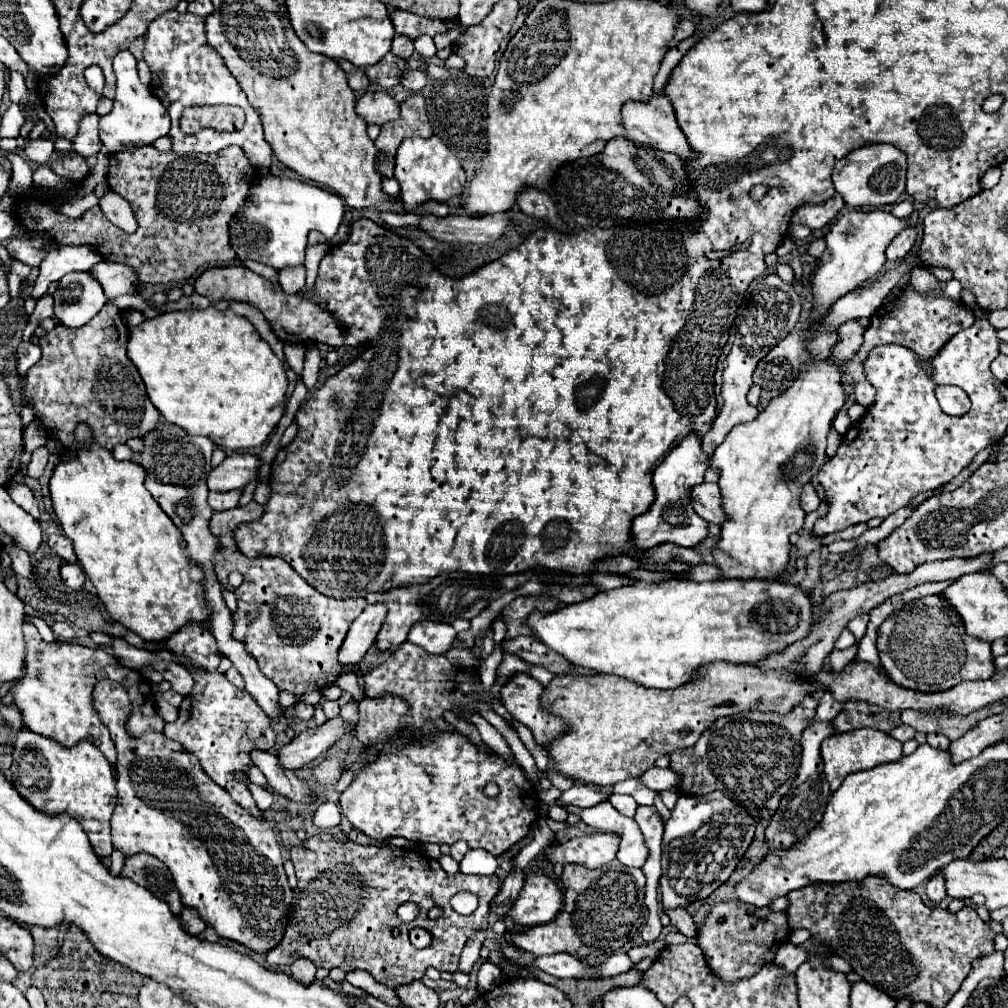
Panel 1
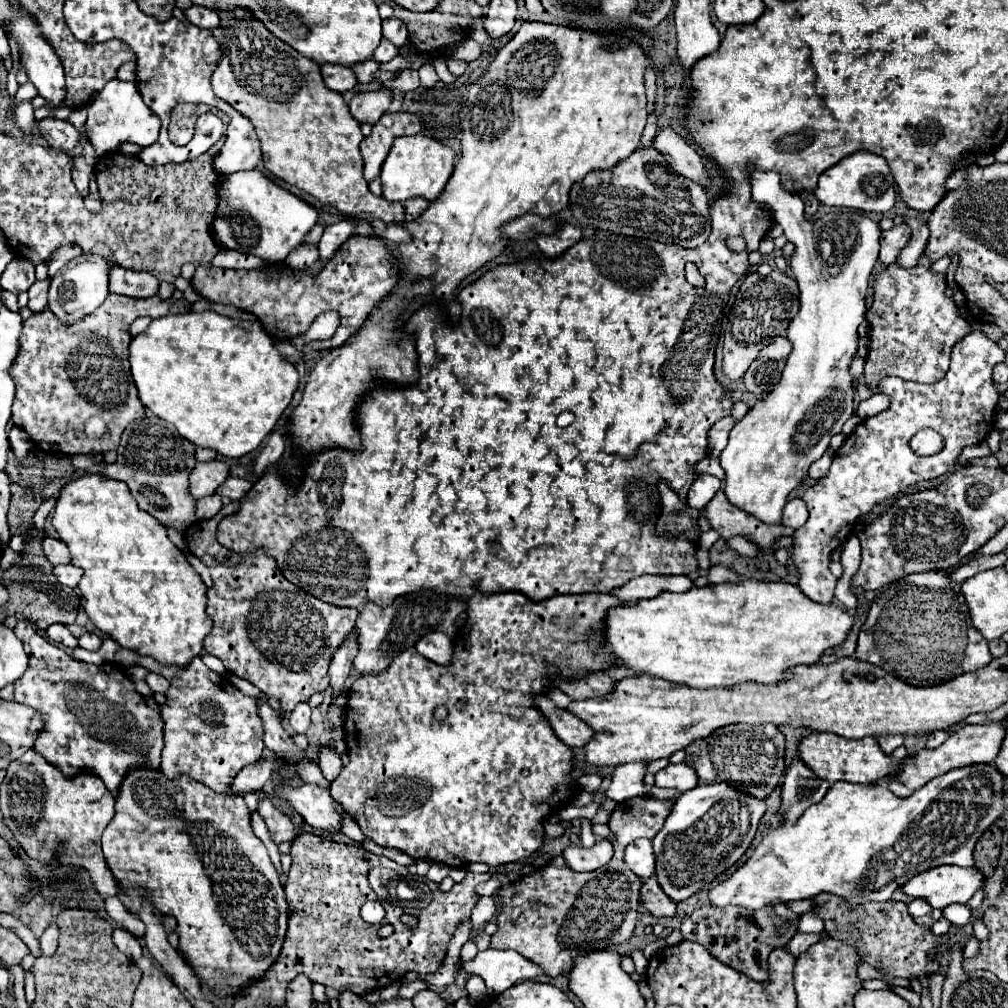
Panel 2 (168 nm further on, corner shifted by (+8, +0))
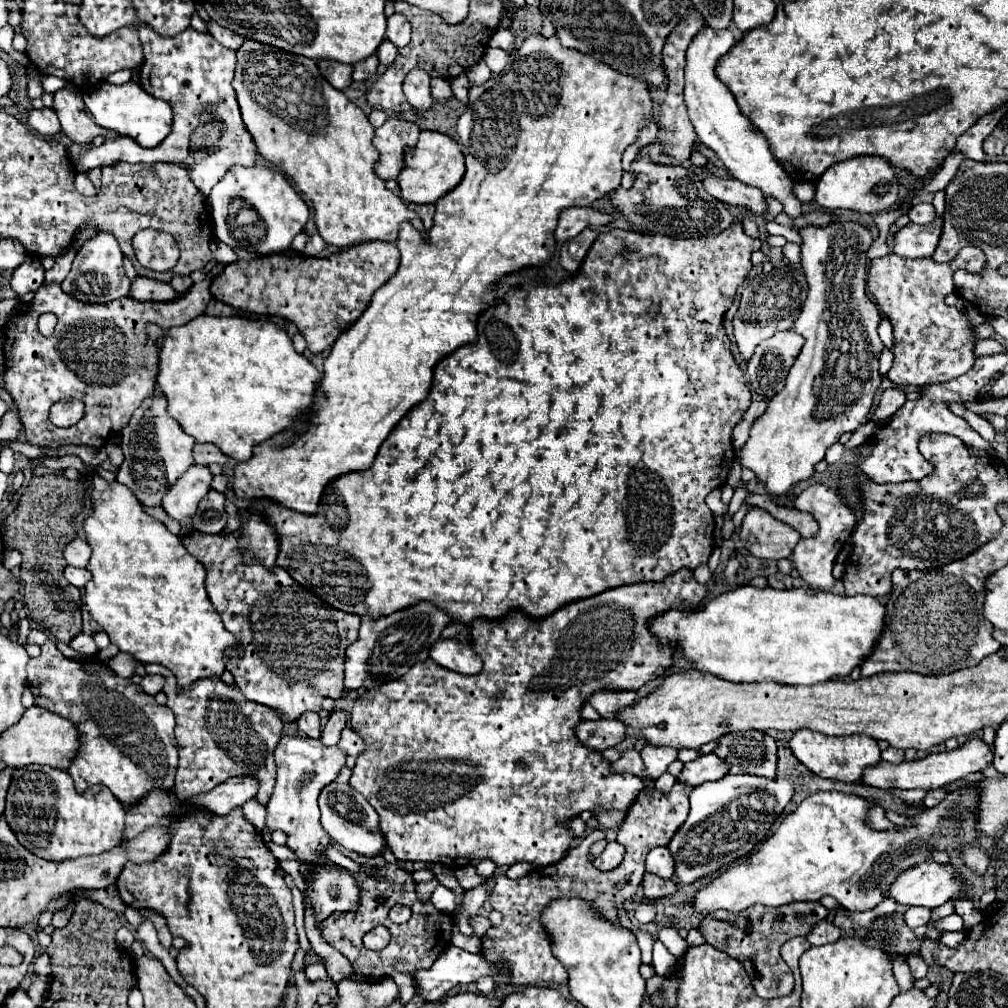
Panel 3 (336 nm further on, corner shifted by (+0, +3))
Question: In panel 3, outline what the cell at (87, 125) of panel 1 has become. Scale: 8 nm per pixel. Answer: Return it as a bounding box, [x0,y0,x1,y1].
[29,108,61,138]

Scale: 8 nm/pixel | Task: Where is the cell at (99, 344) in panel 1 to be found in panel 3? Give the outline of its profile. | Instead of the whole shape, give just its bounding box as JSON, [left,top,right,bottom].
[3,280,209,448]

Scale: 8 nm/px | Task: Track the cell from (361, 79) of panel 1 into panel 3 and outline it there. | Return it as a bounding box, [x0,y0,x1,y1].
[317,60,353,90]

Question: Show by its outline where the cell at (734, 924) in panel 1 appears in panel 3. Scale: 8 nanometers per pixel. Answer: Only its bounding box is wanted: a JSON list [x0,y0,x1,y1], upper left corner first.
[699,902,827,998]

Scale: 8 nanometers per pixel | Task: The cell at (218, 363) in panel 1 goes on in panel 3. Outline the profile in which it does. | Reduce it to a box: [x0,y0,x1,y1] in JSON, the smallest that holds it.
[157,314,319,462]

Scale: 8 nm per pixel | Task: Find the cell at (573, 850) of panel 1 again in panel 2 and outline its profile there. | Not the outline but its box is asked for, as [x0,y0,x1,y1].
[563,839,613,871]

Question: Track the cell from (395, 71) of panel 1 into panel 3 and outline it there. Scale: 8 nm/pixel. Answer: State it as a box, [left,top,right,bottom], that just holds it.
[353,56,379,80]

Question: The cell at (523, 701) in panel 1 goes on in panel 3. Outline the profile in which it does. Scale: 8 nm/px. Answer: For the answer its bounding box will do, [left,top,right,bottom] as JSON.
[575,718,625,752]

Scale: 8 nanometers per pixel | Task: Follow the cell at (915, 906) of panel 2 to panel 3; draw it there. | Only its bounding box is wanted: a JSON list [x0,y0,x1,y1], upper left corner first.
[905,906,931,928]

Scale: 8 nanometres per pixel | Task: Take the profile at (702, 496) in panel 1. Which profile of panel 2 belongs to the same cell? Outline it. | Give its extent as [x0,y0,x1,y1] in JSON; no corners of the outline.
[705,489,793,553]

